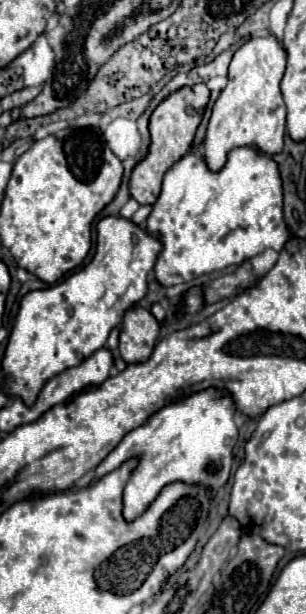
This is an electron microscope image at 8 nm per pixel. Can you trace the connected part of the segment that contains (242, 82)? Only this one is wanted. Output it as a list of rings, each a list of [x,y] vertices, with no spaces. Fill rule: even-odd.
[[[274,36],[250,38],[230,62],[228,86],[214,104],[204,142],[204,160],[212,172],[220,172],[228,152],[240,146],[256,148],[262,154],[278,154],[284,148],[286,108],[280,94],[280,82],[286,68],[286,52]]]

